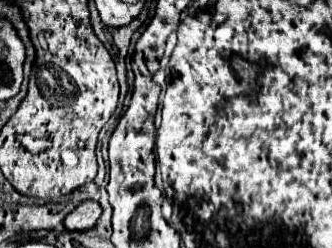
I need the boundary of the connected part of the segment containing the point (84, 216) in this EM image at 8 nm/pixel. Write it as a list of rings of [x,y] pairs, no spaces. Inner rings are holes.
[[[94,200],[80,202],[66,218],[64,218],[64,228],[66,230],[90,230],[100,218],[100,204]]]

